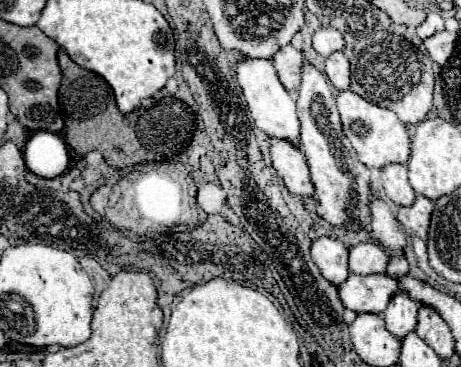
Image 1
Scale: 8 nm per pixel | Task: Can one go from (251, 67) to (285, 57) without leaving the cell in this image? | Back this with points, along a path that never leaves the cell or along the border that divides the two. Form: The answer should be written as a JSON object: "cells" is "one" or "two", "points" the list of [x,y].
{"cells":"two","points":[[272,59],[282,86],[291,95],[296,96]]}

